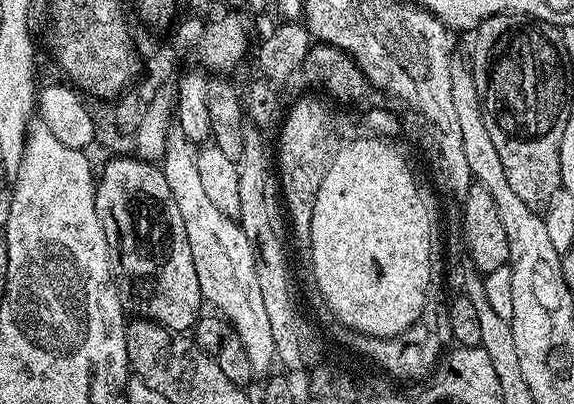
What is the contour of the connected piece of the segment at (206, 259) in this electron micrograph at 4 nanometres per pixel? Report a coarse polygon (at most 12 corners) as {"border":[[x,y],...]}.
{"border":[[170,129],[163,169],[202,299],[239,336],[254,375],[275,340],[257,261],[211,204],[197,150]]}

